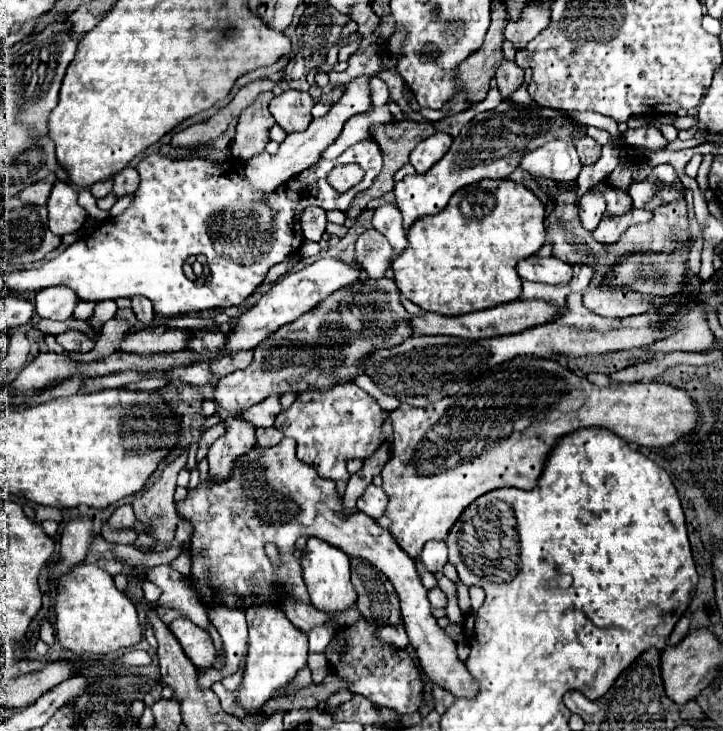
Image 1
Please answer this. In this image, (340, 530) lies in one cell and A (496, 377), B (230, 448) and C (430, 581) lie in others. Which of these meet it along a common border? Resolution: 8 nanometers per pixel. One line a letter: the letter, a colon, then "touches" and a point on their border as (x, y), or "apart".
A: touches (398, 545)
B: touches (231, 469)
C: touches (419, 575)

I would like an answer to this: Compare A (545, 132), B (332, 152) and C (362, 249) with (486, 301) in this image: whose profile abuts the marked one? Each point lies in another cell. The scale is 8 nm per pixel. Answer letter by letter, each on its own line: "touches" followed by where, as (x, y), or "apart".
A: touches (451, 197)
B: apart
C: touches (390, 266)

